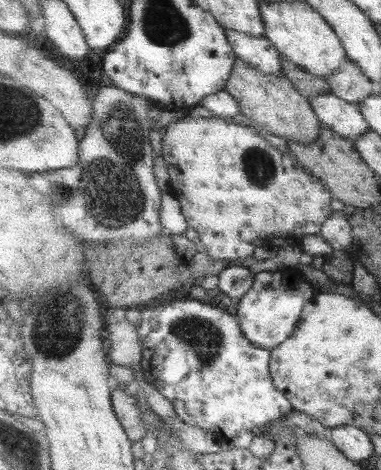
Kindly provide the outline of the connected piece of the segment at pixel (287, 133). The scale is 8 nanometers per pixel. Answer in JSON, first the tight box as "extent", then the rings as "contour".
{"extent":[226,58,322,144],"contour":[[[237,58],[226,90],[240,103],[244,115],[264,129],[286,141],[310,144],[319,137],[322,121],[317,117],[311,102],[286,77],[267,75],[259,67]]]}

